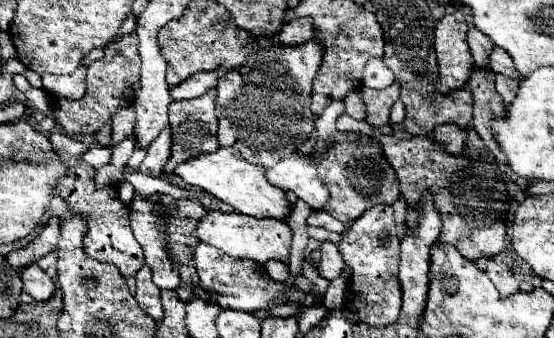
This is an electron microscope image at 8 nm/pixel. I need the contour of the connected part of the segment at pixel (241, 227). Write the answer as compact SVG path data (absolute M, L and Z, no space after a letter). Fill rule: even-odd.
M209 211L207 217L199 223L199 241L215 245L231 257L245 257L261 264L270 259L289 263L291 239L293 231L281 219L253 219L253 217L243 217L241 213L225 215L219 211Z

